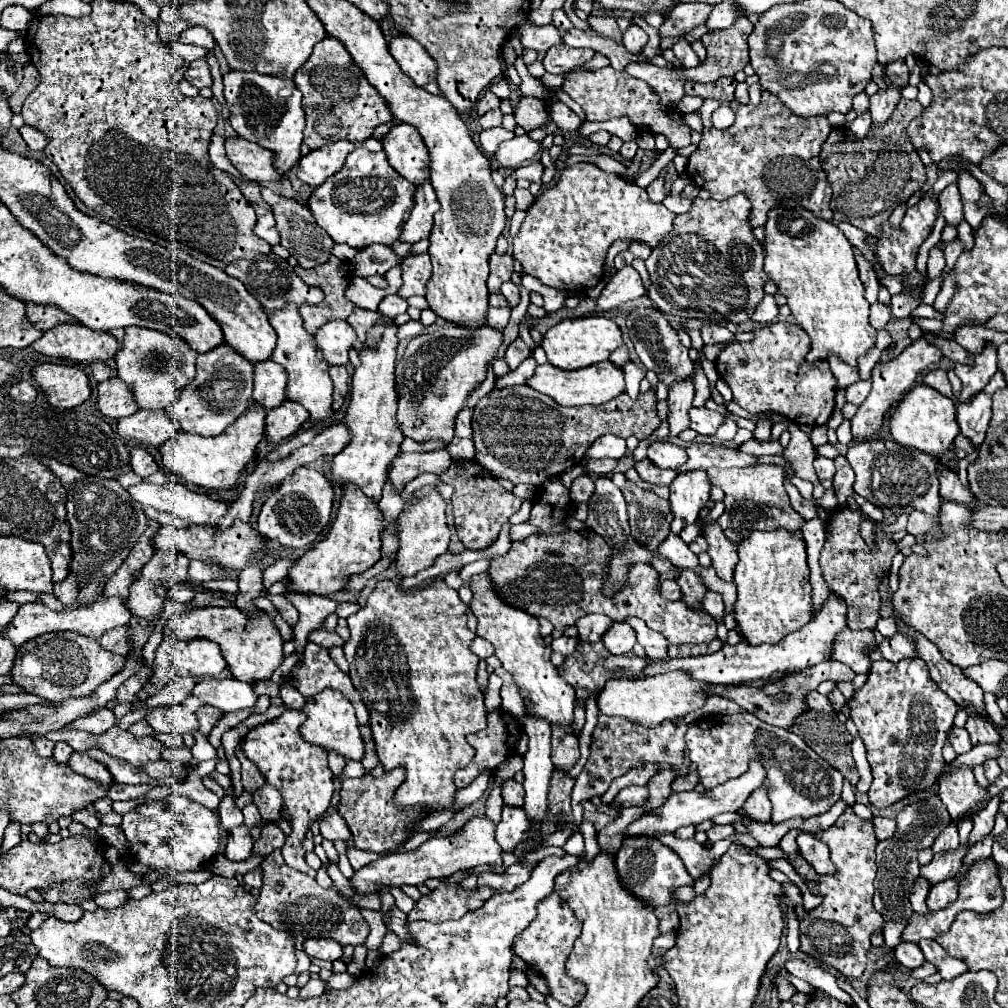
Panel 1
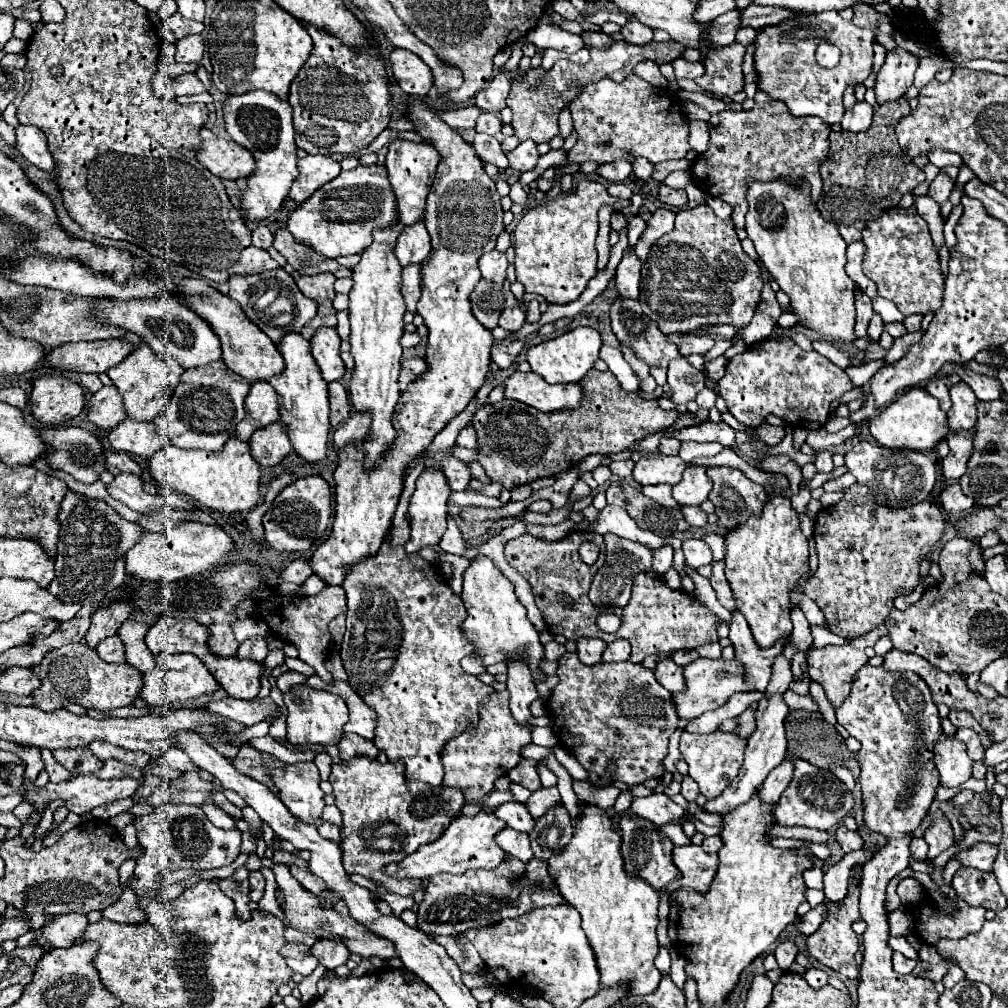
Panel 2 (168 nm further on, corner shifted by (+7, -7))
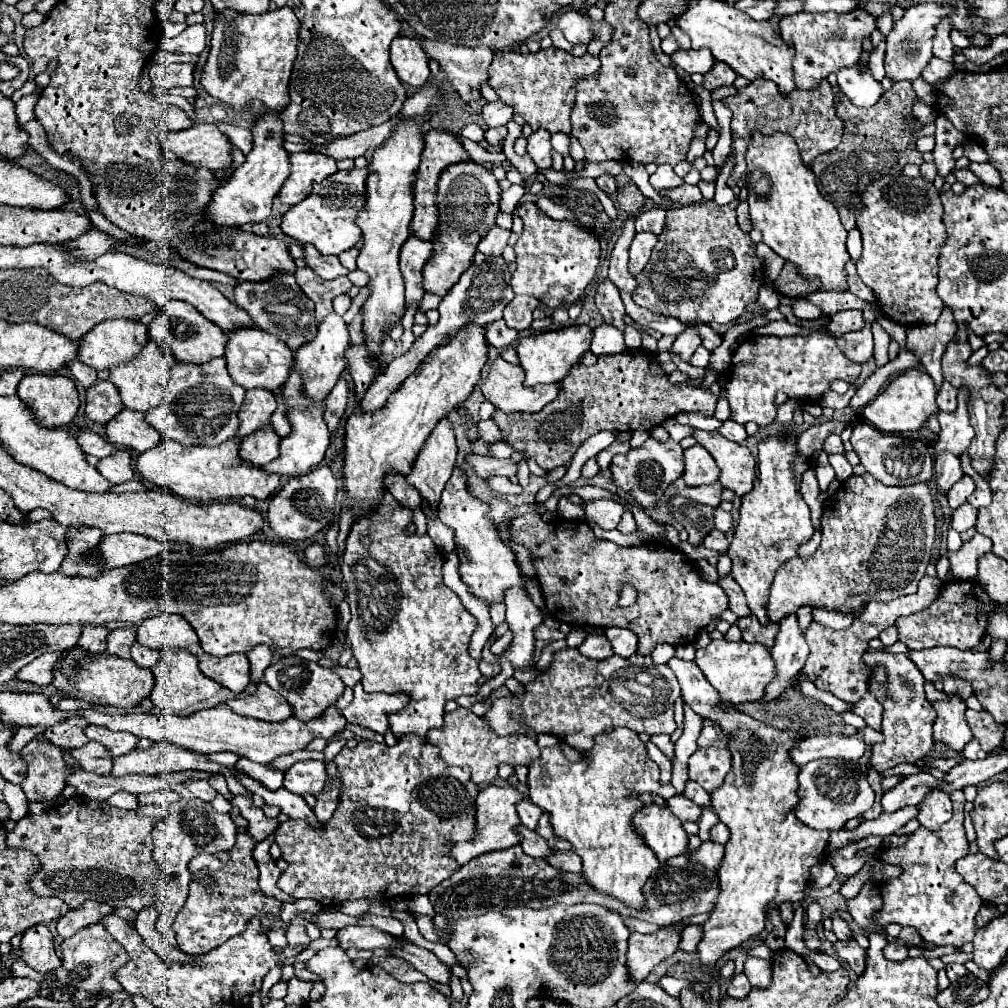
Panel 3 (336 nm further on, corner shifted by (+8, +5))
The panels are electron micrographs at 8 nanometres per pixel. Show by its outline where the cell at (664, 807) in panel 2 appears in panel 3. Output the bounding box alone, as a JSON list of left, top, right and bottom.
[668,796,702,822]

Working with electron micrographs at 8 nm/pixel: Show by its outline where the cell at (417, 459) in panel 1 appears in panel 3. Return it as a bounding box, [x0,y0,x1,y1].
[466,454,518,480]

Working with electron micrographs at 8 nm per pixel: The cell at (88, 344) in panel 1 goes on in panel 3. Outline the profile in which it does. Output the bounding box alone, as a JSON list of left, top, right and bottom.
[78,318,148,370]

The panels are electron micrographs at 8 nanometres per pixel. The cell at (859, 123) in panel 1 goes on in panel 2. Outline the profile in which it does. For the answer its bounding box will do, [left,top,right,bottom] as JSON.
[841,100,873,132]

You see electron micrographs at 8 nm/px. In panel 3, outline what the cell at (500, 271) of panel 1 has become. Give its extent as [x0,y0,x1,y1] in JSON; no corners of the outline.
[478,226,510,256]

